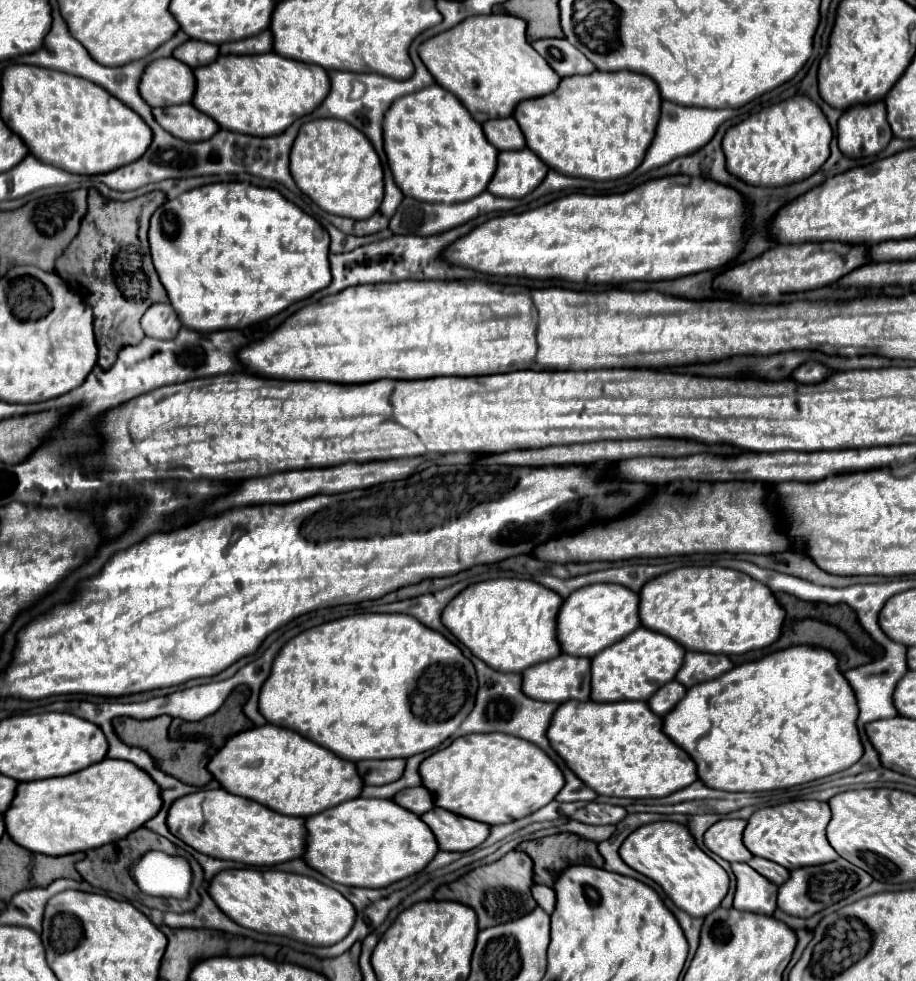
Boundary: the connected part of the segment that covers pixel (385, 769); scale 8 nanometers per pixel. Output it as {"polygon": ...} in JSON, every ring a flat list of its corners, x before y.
{"polygon":[[384,759,384,761,360,761,356,763,360,777,368,785,386,785,398,781,406,769,404,759]]}

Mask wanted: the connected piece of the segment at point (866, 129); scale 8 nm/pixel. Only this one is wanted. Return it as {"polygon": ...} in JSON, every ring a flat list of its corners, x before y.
{"polygon":[[884,103,856,105,838,119,838,147,850,159,870,157,886,149,892,139]]}

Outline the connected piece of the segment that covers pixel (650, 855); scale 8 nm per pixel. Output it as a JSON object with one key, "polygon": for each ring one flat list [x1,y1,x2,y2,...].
{"polygon":[[656,821,638,827,620,847,622,861,644,877,656,881,676,907,692,917,706,917,718,909,728,893,728,873,708,857,690,835,688,827,672,821]]}

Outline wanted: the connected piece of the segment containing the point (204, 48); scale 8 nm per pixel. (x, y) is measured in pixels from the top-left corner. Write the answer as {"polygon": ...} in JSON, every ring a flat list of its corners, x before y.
{"polygon":[[194,39,186,41,184,45,180,45,174,51,174,57,184,61,186,65,190,65,192,69,216,61,218,55,220,55,220,49,216,45,210,45,210,43,204,43,204,41,194,41]]}

